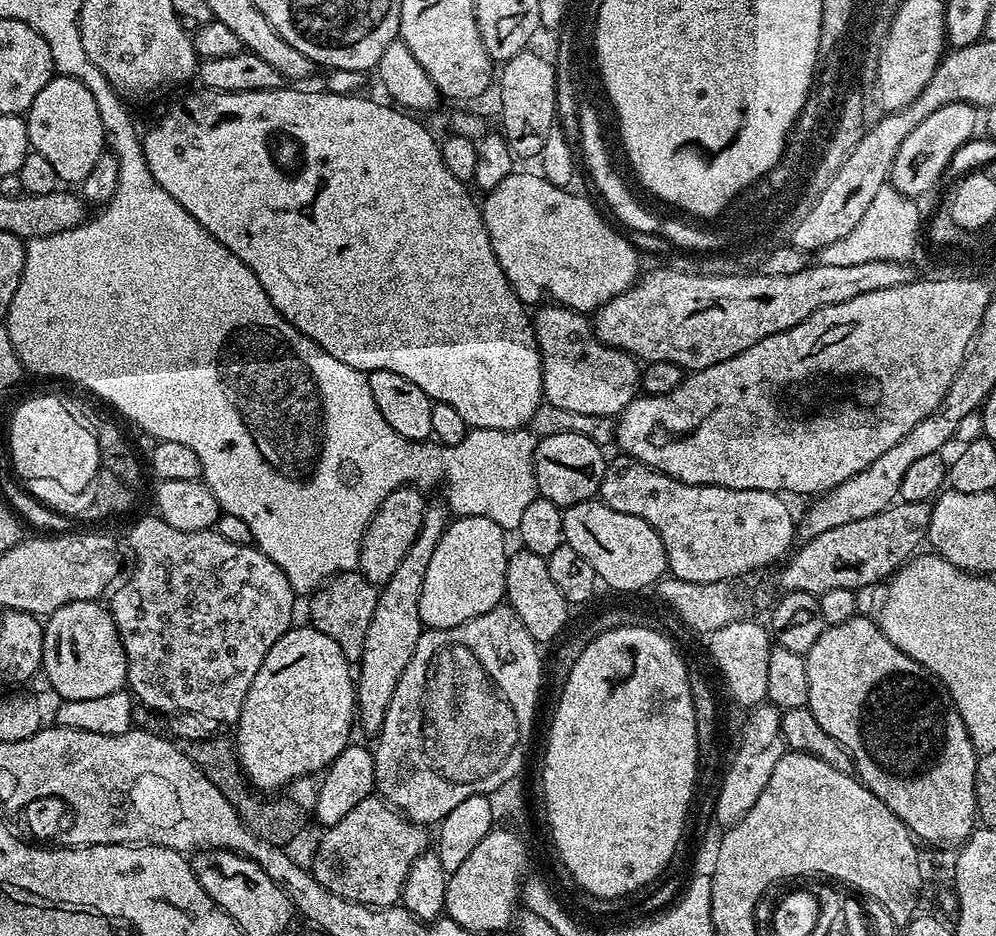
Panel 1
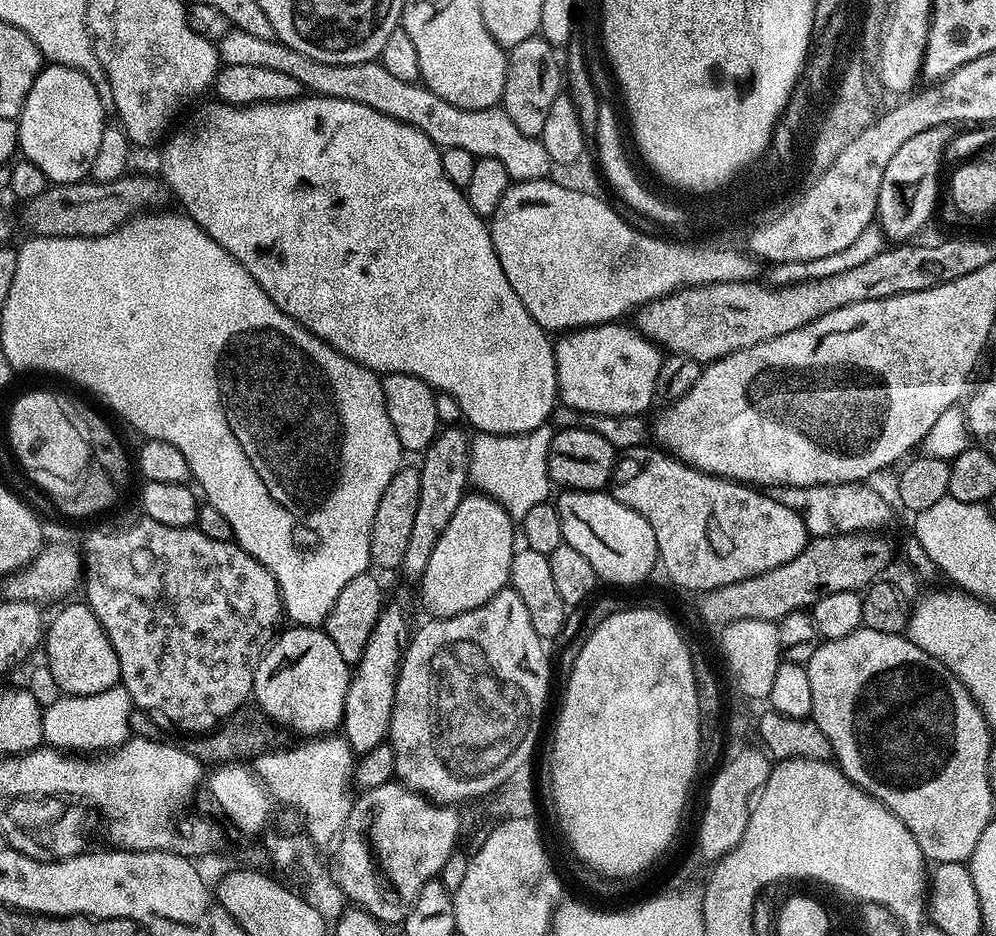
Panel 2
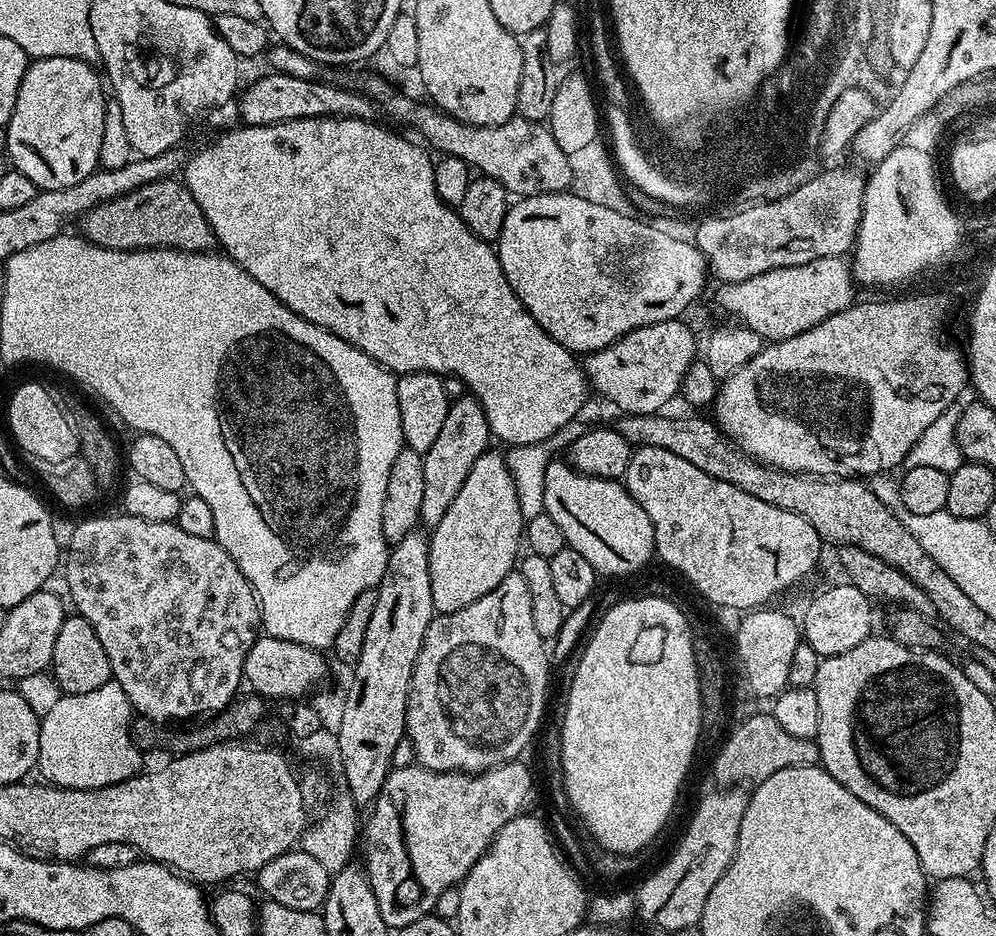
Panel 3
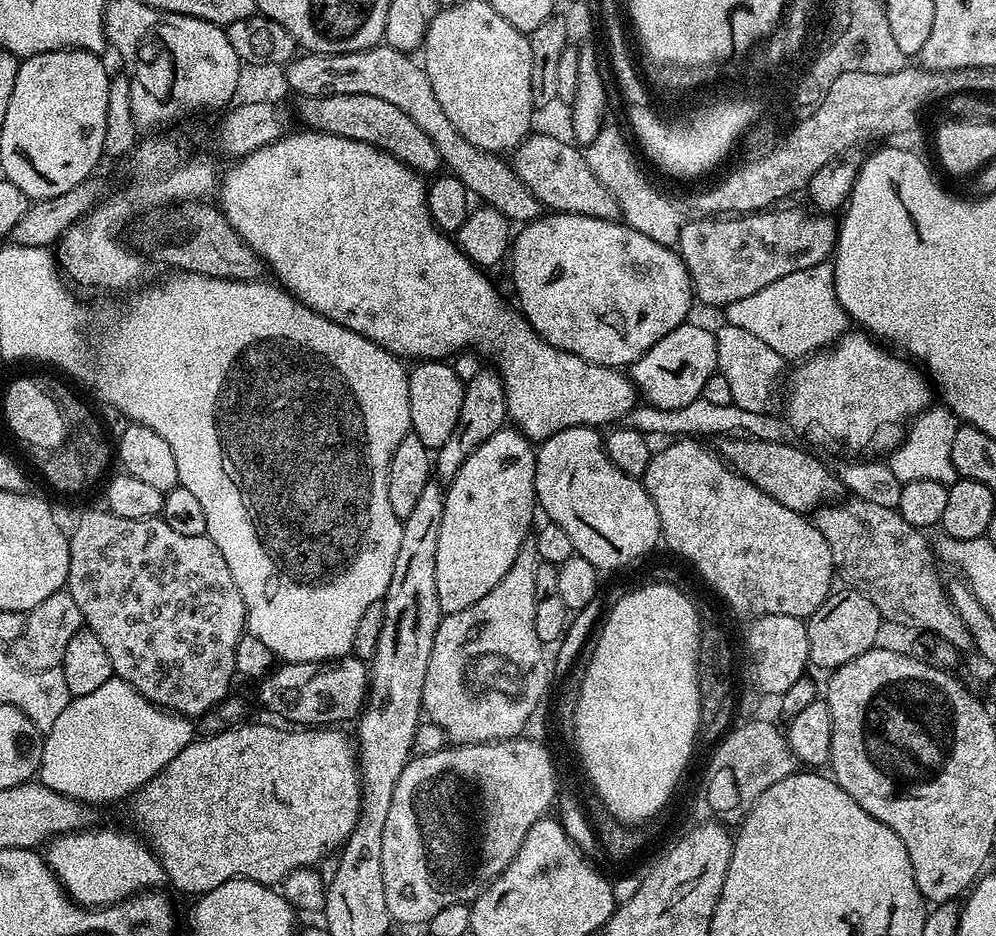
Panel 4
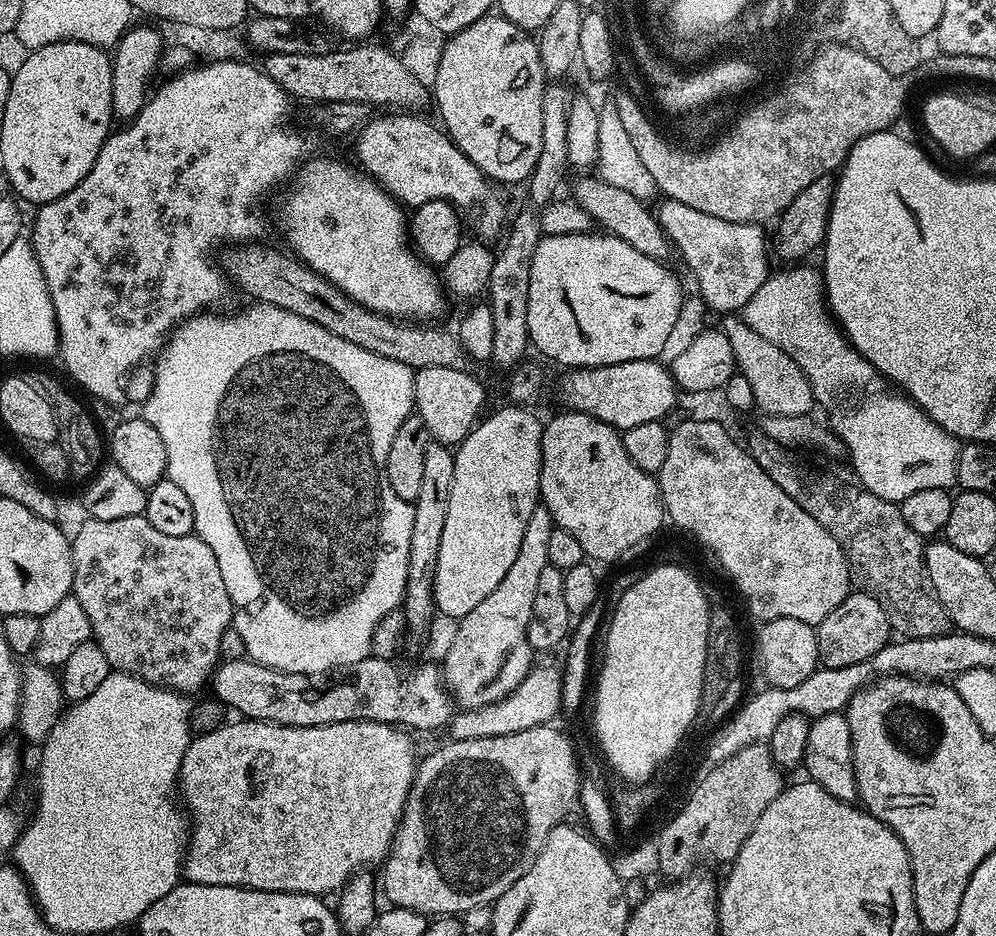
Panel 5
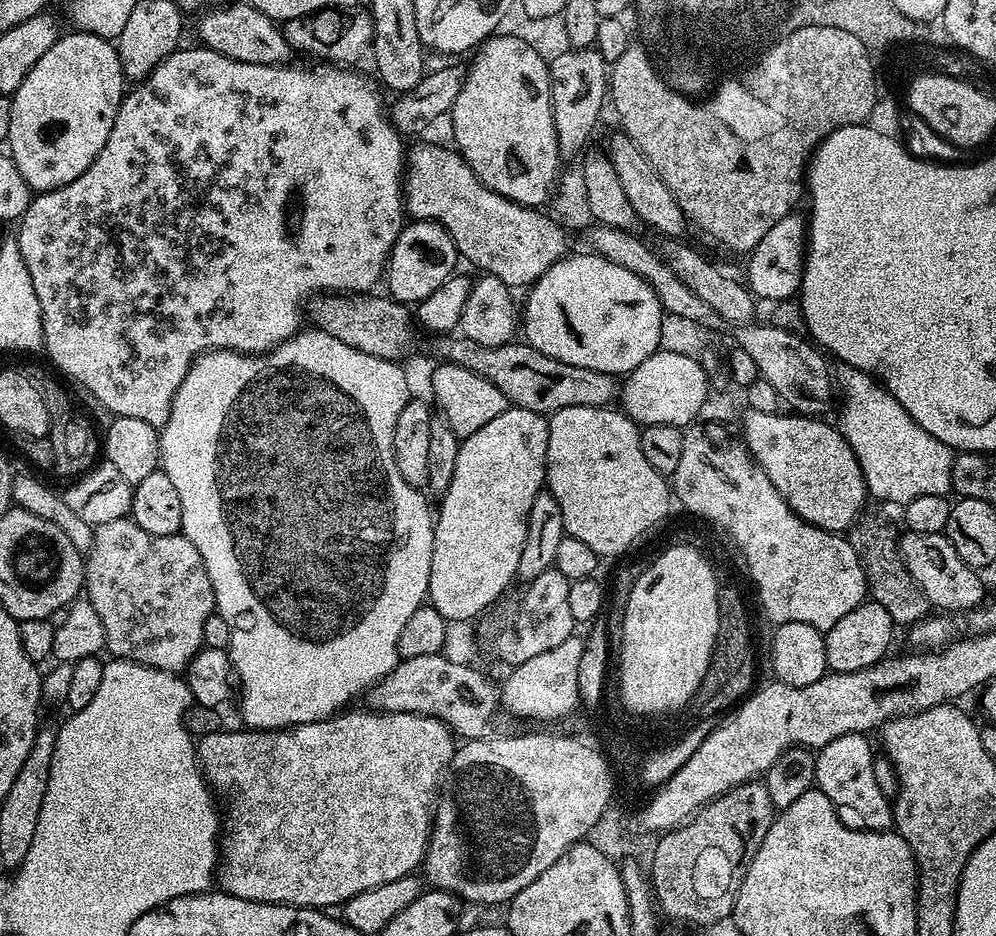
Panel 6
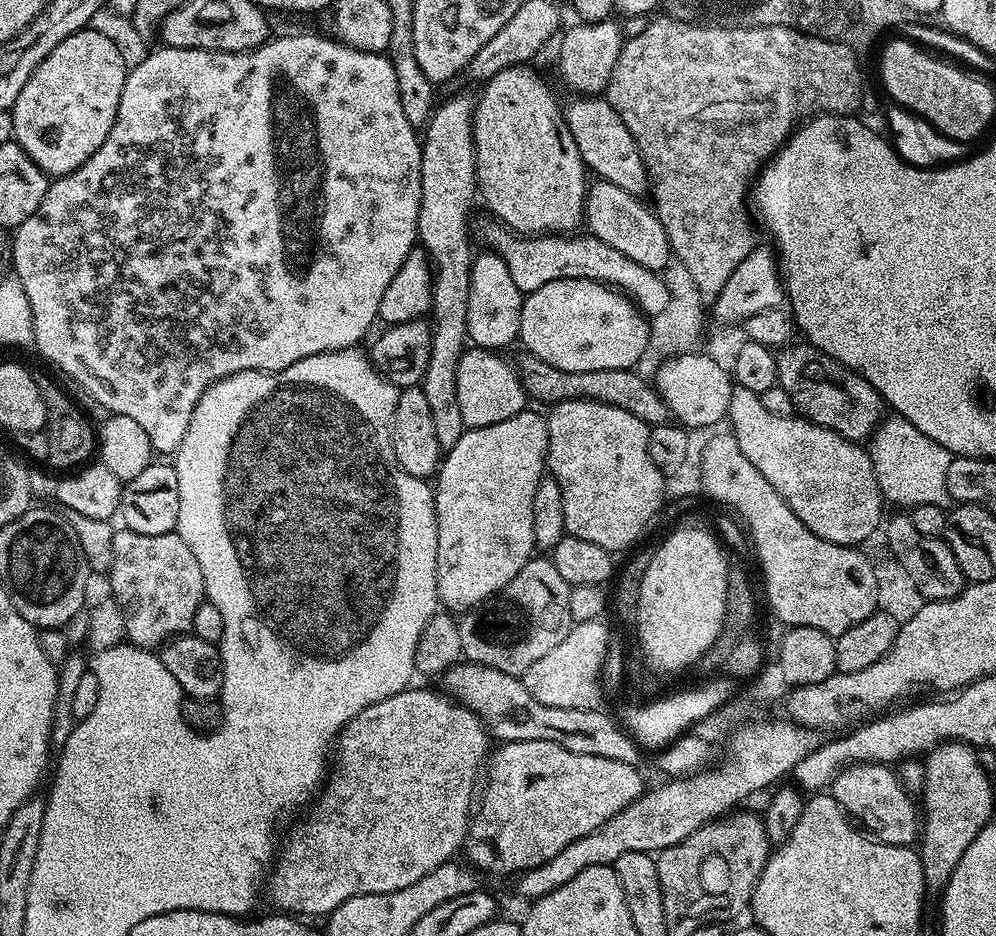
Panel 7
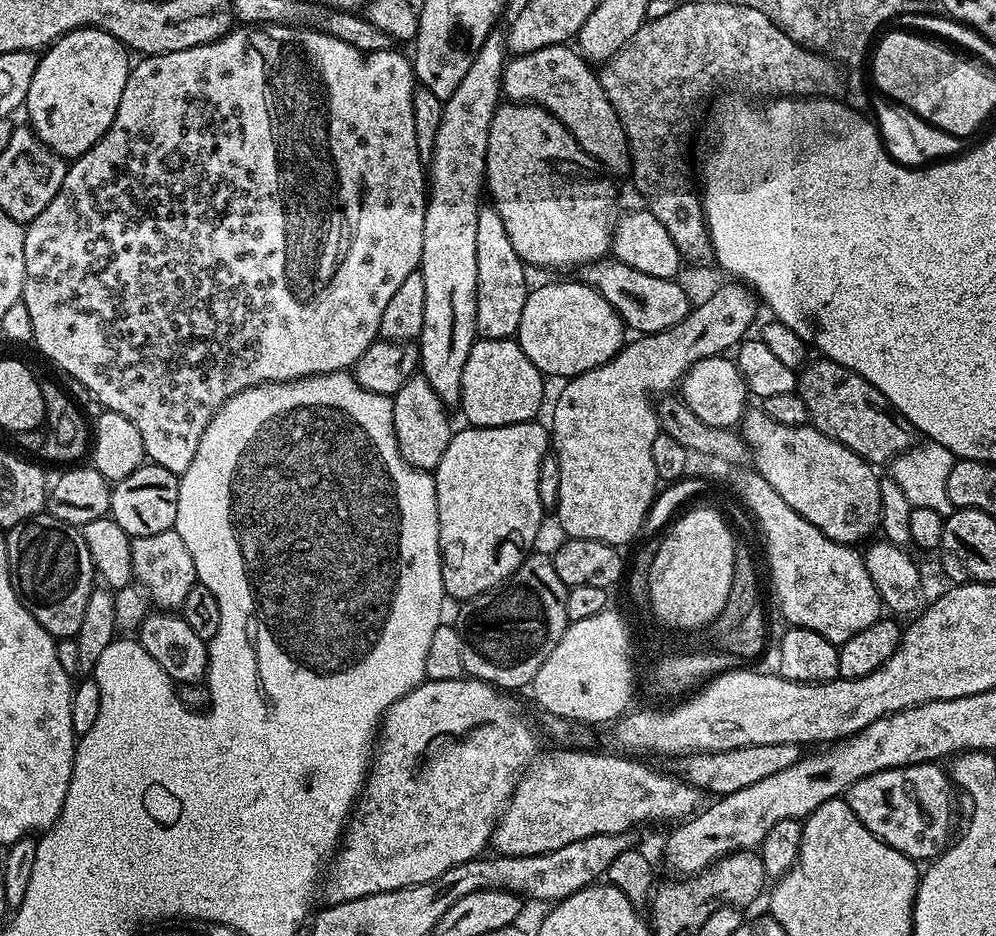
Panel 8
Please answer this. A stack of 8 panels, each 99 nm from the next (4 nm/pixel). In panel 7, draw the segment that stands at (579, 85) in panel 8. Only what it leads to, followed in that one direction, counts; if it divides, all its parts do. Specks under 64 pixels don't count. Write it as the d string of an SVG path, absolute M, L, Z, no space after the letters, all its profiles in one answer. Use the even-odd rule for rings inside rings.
M577 95L562 108L562 118L568 123L570 134L574 134L574 142L578 146L578 154L582 154L584 167L593 177L614 182L614 186L626 190L626 194L643 197L649 191L648 171L642 162L642 154L630 134L626 130L626 122L618 118L614 106L600 96Z

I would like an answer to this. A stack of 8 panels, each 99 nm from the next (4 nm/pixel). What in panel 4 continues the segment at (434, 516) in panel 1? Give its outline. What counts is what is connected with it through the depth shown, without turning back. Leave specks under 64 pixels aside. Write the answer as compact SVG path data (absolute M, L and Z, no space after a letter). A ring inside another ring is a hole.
M499 371L480 372L472 381L469 379L464 385L462 414L458 414L458 422L454 422L454 431L450 433L450 438L446 438L441 448L435 449L435 475L437 477L440 475L439 479L444 482L453 480L462 462L466 462L466 458L470 458L472 451L482 442L486 442L486 438L494 435L499 428L505 427L508 419L508 403Z

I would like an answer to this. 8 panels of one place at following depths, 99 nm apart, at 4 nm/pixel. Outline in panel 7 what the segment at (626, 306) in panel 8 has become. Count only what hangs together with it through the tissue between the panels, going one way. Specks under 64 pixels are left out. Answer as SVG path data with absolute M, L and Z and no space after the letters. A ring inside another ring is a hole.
M499 223L492 225L484 232L484 240L489 249L497 252L510 266L510 274L514 274L514 286L525 294L546 286L546 282L558 282L566 278L582 278L596 280L607 284L621 292L644 313L651 318L661 314L669 306L670 290L663 281L661 273L646 270L646 266L638 266L638 262L626 258L614 246L606 246L598 237L591 234L545 234L543 236L521 236Z

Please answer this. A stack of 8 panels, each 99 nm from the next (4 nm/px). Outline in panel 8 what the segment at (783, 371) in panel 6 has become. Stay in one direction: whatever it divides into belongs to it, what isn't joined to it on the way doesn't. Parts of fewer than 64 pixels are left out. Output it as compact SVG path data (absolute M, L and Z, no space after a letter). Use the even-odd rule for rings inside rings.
M815 360L806 364L797 377L797 392L806 403L811 425L874 466L891 463L910 449L913 429L901 420L880 390L854 374L851 368L833 360Z

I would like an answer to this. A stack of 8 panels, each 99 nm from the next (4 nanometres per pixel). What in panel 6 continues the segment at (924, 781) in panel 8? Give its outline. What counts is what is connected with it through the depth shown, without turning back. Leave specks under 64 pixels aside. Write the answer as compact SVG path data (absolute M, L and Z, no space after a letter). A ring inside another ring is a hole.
M862 732L842 734L842 738L834 738L825 748L815 753L816 782L819 788L837 809L857 816L859 827L869 832L886 832L893 827L893 801L884 793L880 780L876 777L876 764L872 761L872 744L869 737Z

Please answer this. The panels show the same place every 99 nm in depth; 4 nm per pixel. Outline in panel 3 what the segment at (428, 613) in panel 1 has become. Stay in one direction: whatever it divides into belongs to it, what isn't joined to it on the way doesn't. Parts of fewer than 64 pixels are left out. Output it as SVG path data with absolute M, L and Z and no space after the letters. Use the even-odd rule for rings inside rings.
M495 450L482 453L466 482L462 482L462 490L458 490L450 510L430 532L428 561L433 609L437 613L462 610L462 606L478 602L482 594L490 594L517 567L525 523L507 459Z

